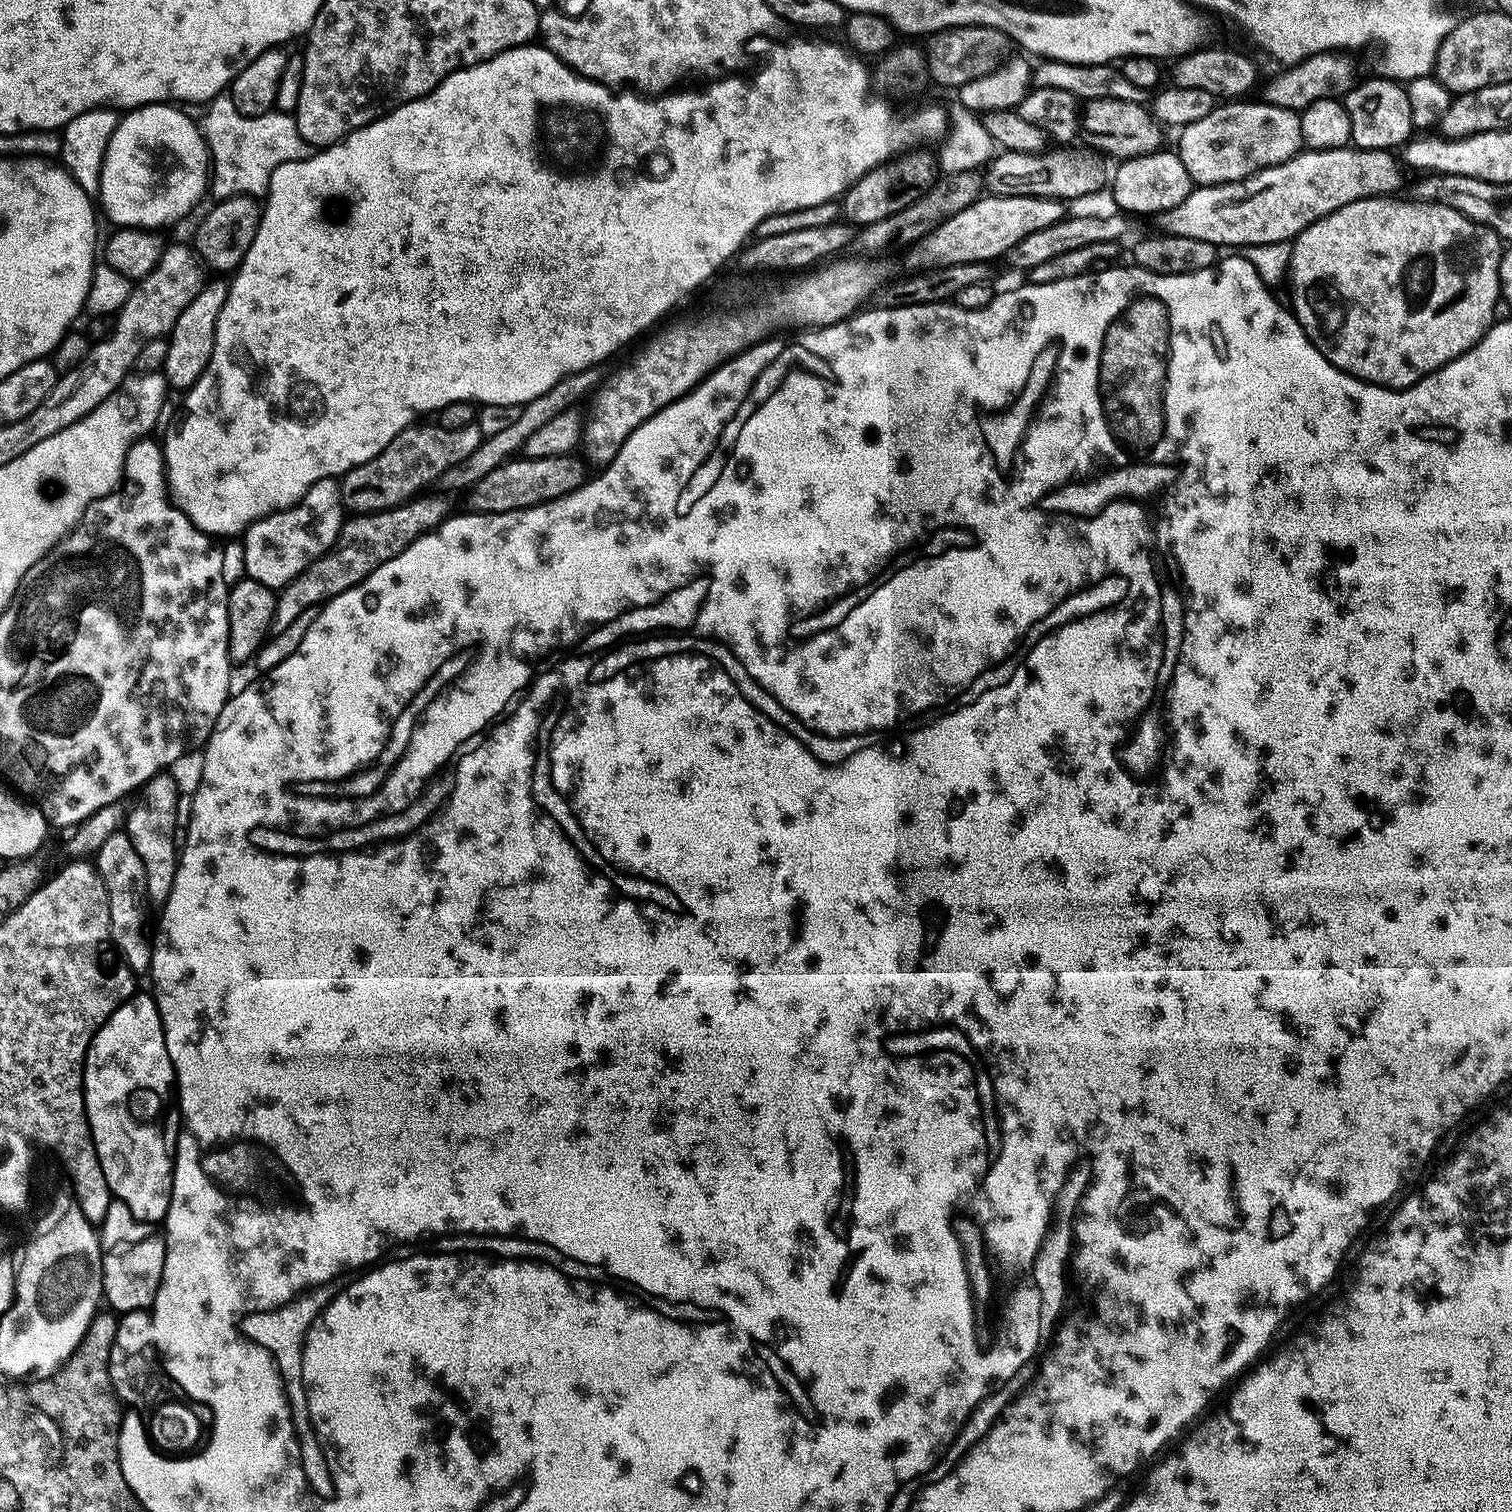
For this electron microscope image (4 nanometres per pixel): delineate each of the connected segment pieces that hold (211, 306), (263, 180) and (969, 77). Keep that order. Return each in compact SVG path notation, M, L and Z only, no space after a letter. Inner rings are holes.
M212 278L205 283L202 290L198 290L198 298L178 314L178 322L174 322L172 331L167 337L168 349L166 350L166 362L163 366L164 377L168 379L173 389L187 390L206 370L210 362L210 354L214 354L214 334L218 314L222 314L222 306L226 306L226 294L229 281L224 278Z
M228 92L209 101L207 108L202 131L209 151L210 192L215 199L237 195L265 197L270 178L278 166L304 160L312 153L312 146L298 132L296 119L291 113L273 110L265 115L242 115Z
M977 24L946 28L943 32L935 33L928 42L929 44L926 44L928 76L936 79L942 87L952 90L960 89L966 82L986 78L988 74L1008 63L1014 51L1012 41L1002 30Z

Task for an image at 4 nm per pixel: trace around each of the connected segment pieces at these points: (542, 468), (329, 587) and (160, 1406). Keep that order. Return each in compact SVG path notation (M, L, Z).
M569 454L555 456L554 458L513 458L508 460L502 466L498 466L498 470L490 470L490 474L486 474L486 478L482 478L482 482L478 482L470 489L470 496L472 496L471 511L502 514L510 510L522 510L530 506L545 504L578 490L590 476L587 466L578 457L579 455Z
M421 494L408 503L399 504L396 508L388 508L385 512L356 514L345 519L332 551L310 562L310 566L306 566L306 570L302 570L298 578L294 578L286 587L279 589L271 631L277 633L286 630L286 626L290 626L290 622L294 622L298 614L311 608L319 609L338 594L358 586L358 582L374 574L374 570L378 570L382 562L390 562L390 558L398 558L398 554L402 554L402 550L406 550L410 542L422 538L422 534L434 531L443 520L448 519L449 497L444 494L428 495L432 494Z
M161 1367L158 1378L159 1381L153 1381L150 1386L150 1400L134 1402L130 1406L133 1418L140 1420L140 1432L144 1432L144 1444L148 1444L148 1452L172 1464L200 1460L200 1456L212 1448L212 1440L216 1440L216 1408L212 1408L208 1400L192 1396L192 1392L188 1392L188 1388L184 1388L184 1384L172 1376L171 1370Z

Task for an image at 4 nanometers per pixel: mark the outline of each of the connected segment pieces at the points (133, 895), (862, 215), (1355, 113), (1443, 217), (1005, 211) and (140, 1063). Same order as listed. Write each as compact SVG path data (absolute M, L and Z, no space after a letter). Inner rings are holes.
M121 830L96 851L94 857L96 872L106 886L106 898L110 902L110 934L112 945L116 947L119 959L128 963L133 974L147 973L152 967L152 946L150 936L144 933L144 919L148 916L150 905L146 894L146 870L142 870L142 858L134 850L127 831Z
M907 153L868 171L854 186L847 189L841 199L843 219L849 225L861 228L872 222L881 221L882 218L890 217L891 214L898 213L899 210L905 209L906 206L916 201L934 182L934 175L932 176L933 159L931 162L922 153Z
M1387 78L1361 79L1349 90L1342 103L1346 114L1350 114L1352 144L1364 150L1396 150L1413 139L1410 98L1403 83Z
M1371 196L1371 197L1370 197L1370 198L1366 198L1366 199L1365 199L1365 200L1359 200L1359 201L1358 201L1358 202L1350 202L1350 206L1342 206L1342 207L1341 207L1341 208L1339 208L1339 209L1338 209L1338 210L1334 210L1334 214L1330 214L1330 215L1329 215L1329 216L1327 216L1327 217L1326 217L1326 218L1322 218L1322 219L1321 219L1321 220L1319 220L1319 221L1318 221L1318 222L1314 222L1314 223L1313 223L1313 224L1311 224L1311 225L1310 225L1310 226L1306 226L1306 230L1302 230L1302 231L1301 231L1301 232L1300 232L1300 233L1299 233L1299 234L1298 234L1298 235L1296 235L1296 238L1295 238L1295 240L1293 240L1293 241L1291 241L1291 246L1292 246L1292 266L1291 266L1291 269L1290 269L1290 284L1291 284L1291 280L1292 280L1292 290L1293 290L1293 292L1292 292L1292 304L1291 304L1291 303L1290 303L1290 308L1291 308L1291 311L1292 311L1292 312L1293 312L1293 313L1294 313L1294 315L1295 315L1295 318L1296 318L1296 321L1298 321L1298 323L1299 323L1299 324L1300 324L1300 325L1301 325L1301 326L1302 326L1302 330L1306 330L1306 334L1307 334L1307 335L1308 335L1308 337L1309 337L1309 338L1310 338L1310 342L1314 342L1314 346L1315 346L1315 347L1316 347L1316 349L1317 349L1317 350L1318 350L1318 351L1319 351L1319 352L1320 352L1320 353L1321 353L1321 354L1323 354L1323 355L1324 355L1324 357L1326 357L1326 359L1327 359L1327 360L1329 360L1329 361L1330 361L1330 363L1331 363L1331 364L1332 364L1332 365L1334 365L1334 367L1336 367L1336 368L1337 368L1337 369L1338 369L1338 370L1342 370L1342 371L1343 371L1343 372L1345 372L1345 373L1346 373L1346 374L1350 374L1350 375L1351 375L1351 376L1353 376L1353 377L1354 377L1354 378L1358 378L1358 379L1359 379L1359 380L1364 380L1364 381L1366 381L1366 383L1367 383L1367 384L1376 384L1376 385L1378 385L1378 387L1379 387L1379 388L1395 388L1395 389L1397 389L1397 390L1399 390L1399 389L1401 389L1401 388L1409 388L1409 387L1410 387L1410 386L1414 386L1414 385L1415 385L1415 384L1416 384L1416 383L1417 383L1417 382L1419 382L1419 381L1420 381L1420 380L1421 380L1421 379L1422 379L1422 378L1426 378L1426 377L1427 377L1427 376L1428 376L1428 375L1429 375L1429 374L1430 374L1430 373L1432 373L1432 372L1437 372L1437 371L1438 371L1438 370L1439 370L1439 368L1441 368L1441 367L1442 367L1442 366L1446 366L1446 365L1447 365L1447 364L1449 364L1449 362L1451 362L1451 361L1452 361L1452 360L1453 360L1453 359L1454 359L1454 358L1458 358L1458 357L1459 357L1459 356L1461 356L1461 355L1462 355L1462 354L1463 354L1463 353L1464 353L1464 352L1465 352L1465 351L1466 351L1466 350L1470 350L1470 349L1471 349L1471 348L1472 348L1472 347L1474 347L1474 345L1475 345L1475 344L1476 344L1476 343L1477 343L1477 342L1478 342L1478 341L1479 341L1479 340L1481 340L1481 339L1482 339L1482 338L1483 338L1483 337L1484 337L1484 336L1485 336L1485 335L1486 335L1486 333L1488 333L1488 329L1489 329L1489 328L1491 328L1491 327L1492 327L1492 325L1493 325L1493 323L1494 323L1494 321L1495 321L1495 320L1496 320L1496 315L1495 315L1495 314L1494 314L1494 306L1495 306L1495 305L1496 305L1496 303L1497 303L1497 302L1498 302L1498 300L1499 300L1499 299L1500 299L1500 297L1501 297L1501 294L1500 294L1500 259L1502 259L1502 258L1503 258L1503 257L1504 257L1504 250L1505 250L1505 245L1504 245L1504 244L1503 244L1503 243L1502 243L1502 241L1501 241L1501 239L1500 239L1500 235L1498 235L1498 233L1496 233L1496 231L1495 231L1495 230L1493 230L1493 229L1492 229L1492 228L1487 228L1487 227L1486 227L1486 226L1482 226L1482 225L1481 225L1481 224L1479 224L1479 223L1478 223L1478 222L1474 222L1474 221L1473 221L1473 220L1471 220L1471 219L1470 219L1470 218L1466 218L1466 217L1465 217L1465 216L1463 216L1463 215L1462 215L1462 214L1458 214L1458 210L1450 210L1450 206L1442 206L1442 205L1441 205L1441 204L1421 204L1421 203L1419 203L1419 202L1415 202L1415 201L1414 201L1414 200L1412 200L1412 199L1410 199L1410 198L1408 198L1408 199L1406 199L1406 198L1403 198L1403 199L1404 199L1404 200L1396 200L1396 199L1400 199L1400 198L1393 198L1393 197L1392 197L1392 196Z
M981 195L966 210L958 210L954 218L946 218L929 236L924 237L922 249L933 265L974 264L1000 260L1016 243L1036 230L1053 226L1066 216L1065 201L1037 196Z
M137 990L133 992L131 998L126 1002L122 1002L122 1006L118 1006L118 1010L114 1010L114 1014L110 1014L108 1021L96 1031L94 1038L90 1042L88 1053L84 1059L84 1105L86 1106L86 1114L88 1115L90 1134L94 1142L94 1150L98 1154L98 1162L102 1162L102 1174L106 1174L106 1186L110 1186L113 1197L121 1200L130 1210L130 1214L134 1214L134 1218L138 1218L147 1224L159 1225L164 1221L168 1213L168 1207L170 1206L170 1198L172 1197L172 1166L174 1156L170 1151L169 1141L168 1144L164 1141L163 1130L156 1125L156 1119L159 1118L160 1111L163 1110L164 1103L168 1100L168 1095L173 1095L175 1083L176 1072L172 1069L170 1054L166 1054L166 1038L164 1037L162 1018L158 1014L156 997L149 993L147 996L143 990Z

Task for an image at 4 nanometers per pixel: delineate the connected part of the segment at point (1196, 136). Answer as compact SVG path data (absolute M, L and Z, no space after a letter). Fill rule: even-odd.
M1220 102L1201 118L1199 122L1190 122L1190 126L1179 129L1180 148L1178 155L1186 174L1190 174L1193 185L1214 186L1244 180L1256 172L1278 166L1294 158L1304 148L1300 112L1295 108L1283 108L1267 102L1244 104L1248 102Z

